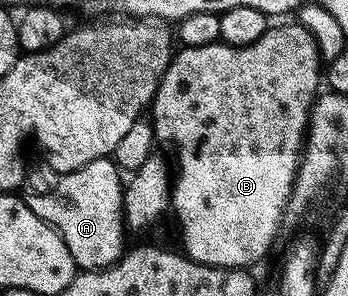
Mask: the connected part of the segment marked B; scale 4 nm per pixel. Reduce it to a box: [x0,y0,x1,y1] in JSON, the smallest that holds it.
[151,23,323,269]

